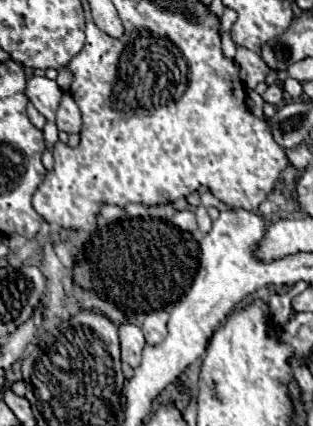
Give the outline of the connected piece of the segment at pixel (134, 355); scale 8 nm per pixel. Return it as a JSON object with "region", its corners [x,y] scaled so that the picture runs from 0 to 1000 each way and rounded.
{"region":[[[419,758],[387,761],[380,793],[387,793],[387,845],[419,864],[438,864],[450,854],[450,822],[463,812],[450,770]]]}

